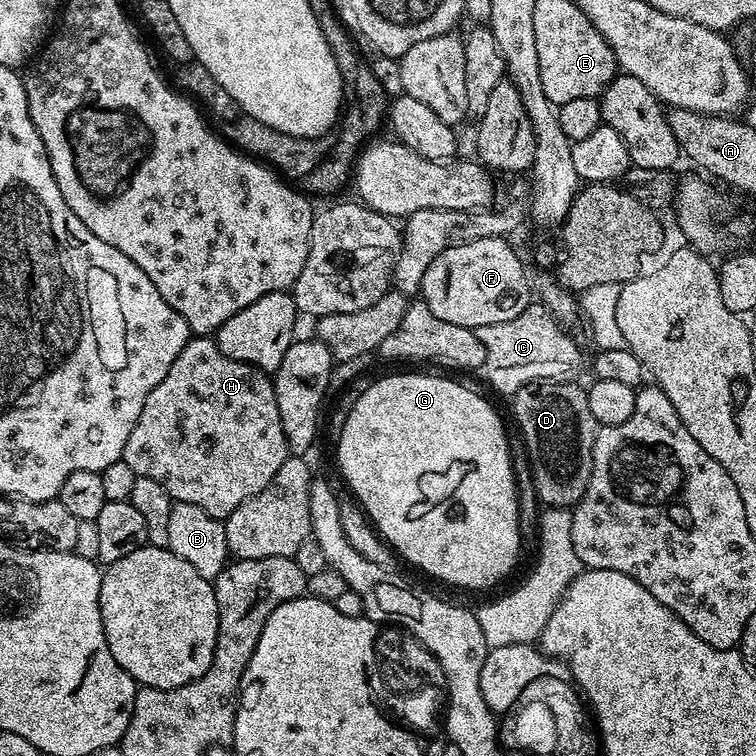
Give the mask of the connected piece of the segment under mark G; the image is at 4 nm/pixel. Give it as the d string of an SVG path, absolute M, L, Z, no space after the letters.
M400 372L397 376L384 376L376 380L356 401L340 428L340 441L336 444L336 464L344 475L350 491L364 507L372 524L384 535L384 540L400 556L405 556L416 568L421 568L436 580L457 584L460 588L488 588L496 584L516 564L520 556L520 504L516 501L516 476L512 473L512 456L508 453L508 436L500 416L475 392L456 380L444 376L423 376L420 372Z

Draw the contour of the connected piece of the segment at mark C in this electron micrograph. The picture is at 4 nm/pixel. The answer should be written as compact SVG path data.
M539 302L528 305L518 318L510 322L498 322L494 326L478 326L474 329L478 342L484 347L482 375L496 388L515 390L521 384L535 380L562 380L580 364L580 348L572 336L559 324L551 307L544 308Z

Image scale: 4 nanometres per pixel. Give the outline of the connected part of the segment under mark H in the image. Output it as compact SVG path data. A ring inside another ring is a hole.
M193 335L186 342L182 354L178 354L178 358L174 358L174 366L170 366L170 370L166 370L166 378L162 378L162 382L158 382L158 386L154 386L154 390L150 390L150 394L146 394L146 402L142 402L142 414L138 414L138 422L134 422L134 430L130 430L130 438L126 438L123 460L126 462L126 466L130 466L130 470L134 470L136 477L154 478L154 482L158 482L158 486L165 488L173 501L198 506L202 510L206 510L206 514L210 514L215 520L223 522L234 510L238 510L238 506L242 506L242 502L246 502L254 494L261 492L270 483L274 474L278 474L282 462L288 460L289 455L286 434L282 430L282 418L278 414L276 385L273 377L246 362L226 358L226 354L222 354L222 350L218 350L215 339Z

